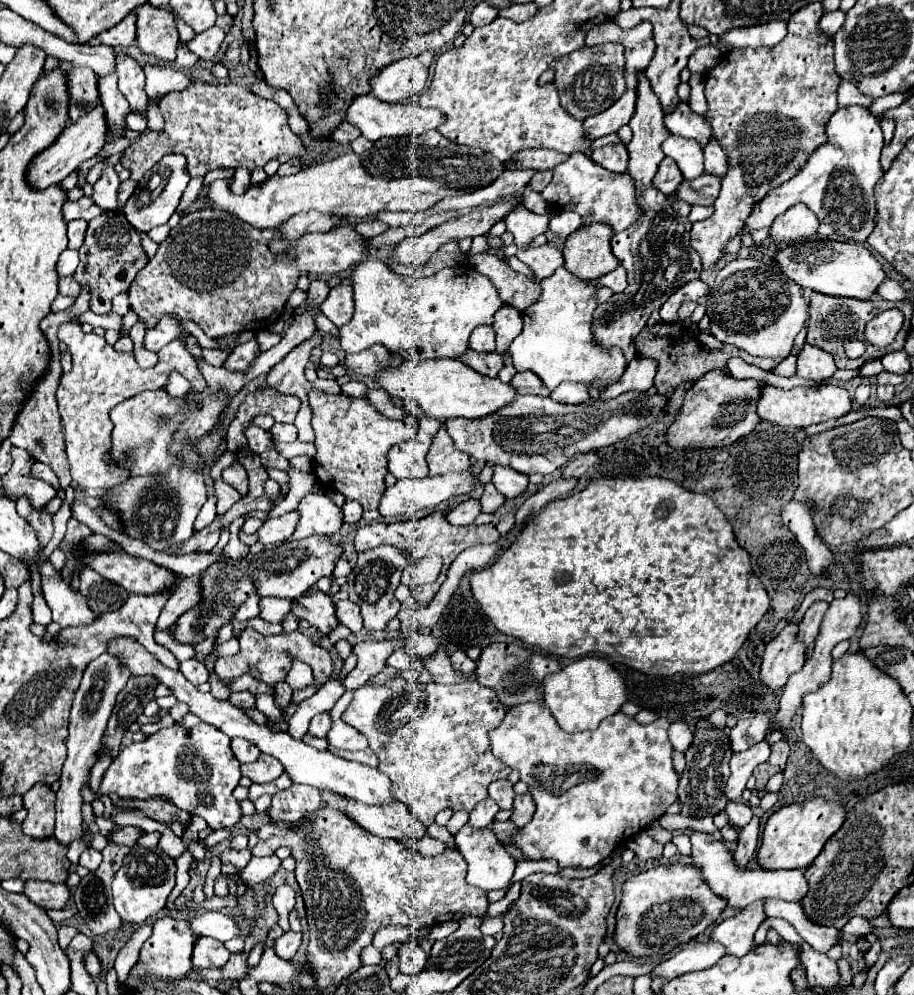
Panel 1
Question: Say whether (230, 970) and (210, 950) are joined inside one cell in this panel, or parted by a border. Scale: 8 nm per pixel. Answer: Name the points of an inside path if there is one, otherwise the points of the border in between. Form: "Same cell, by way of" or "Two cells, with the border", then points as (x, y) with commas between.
Two cells, with the border (195, 968), (221, 968), (225, 966), (229, 961), (230, 953)

